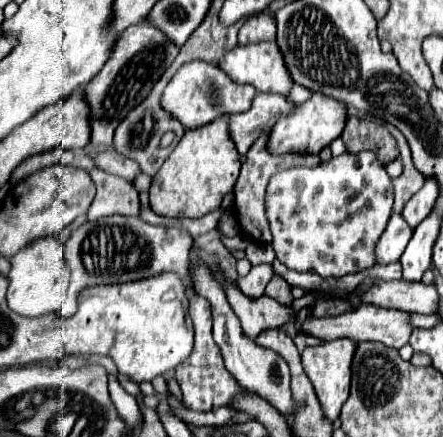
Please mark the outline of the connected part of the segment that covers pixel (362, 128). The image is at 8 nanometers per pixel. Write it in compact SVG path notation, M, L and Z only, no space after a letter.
M352 116L346 122L342 140L350 154L372 150L382 164L388 164L398 156L396 138L386 130L384 124L376 124L376 122L368 122Z

